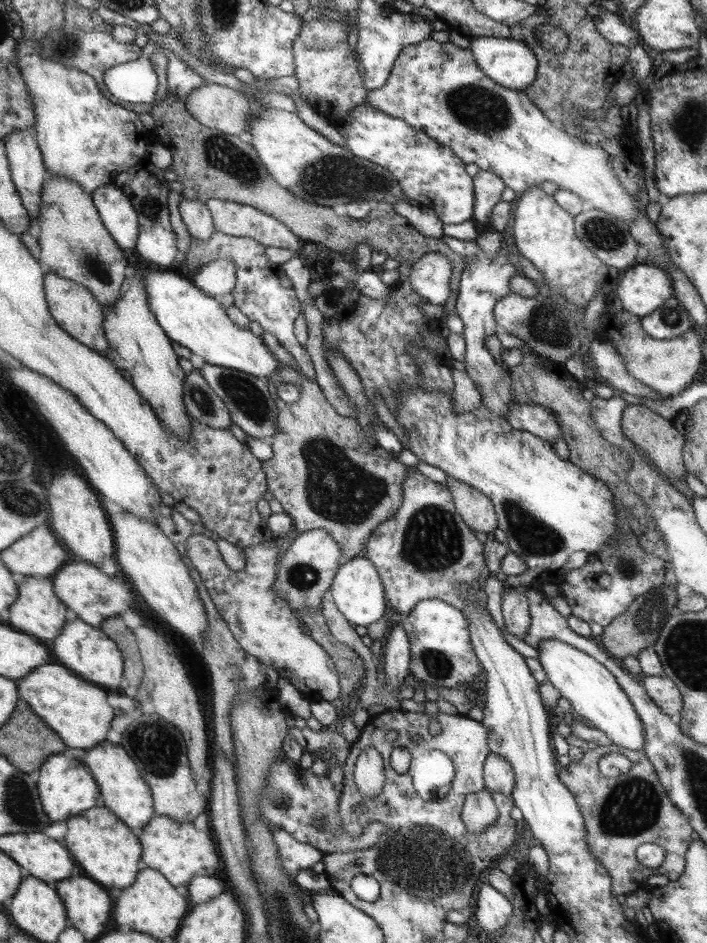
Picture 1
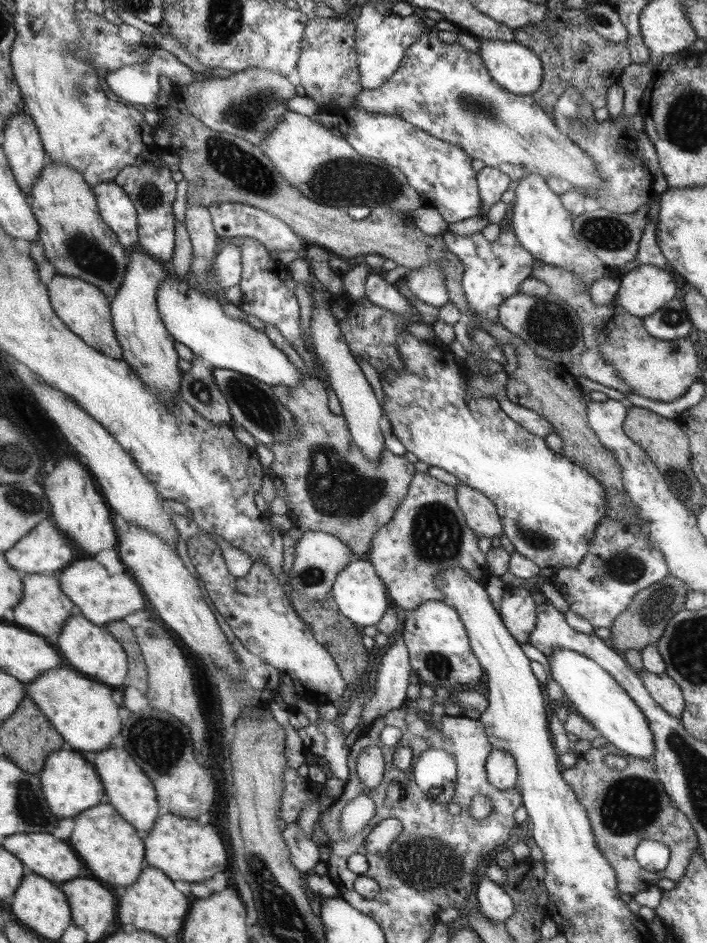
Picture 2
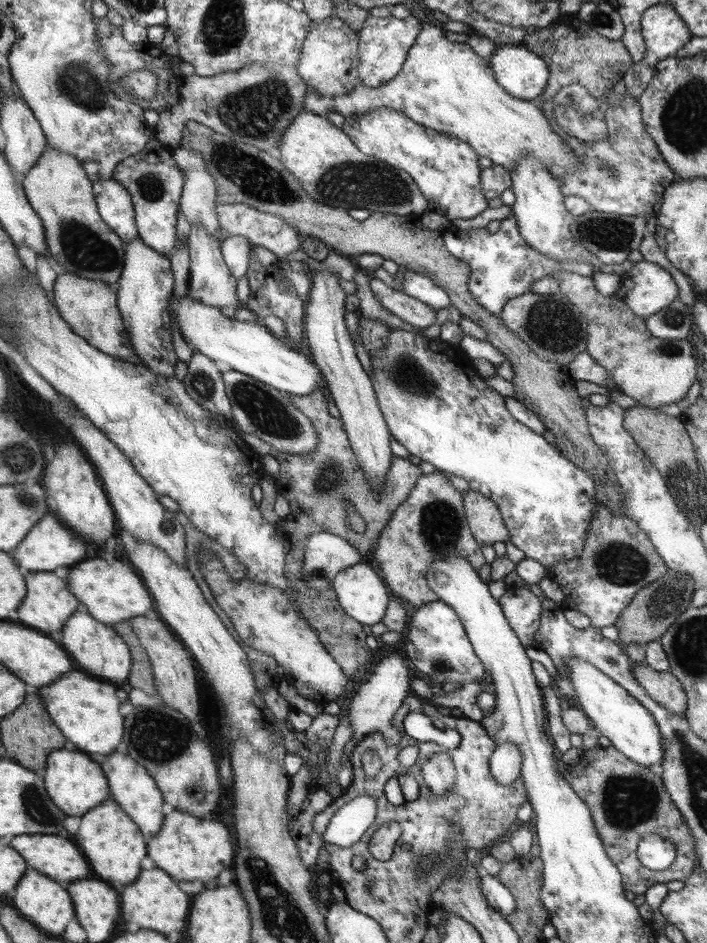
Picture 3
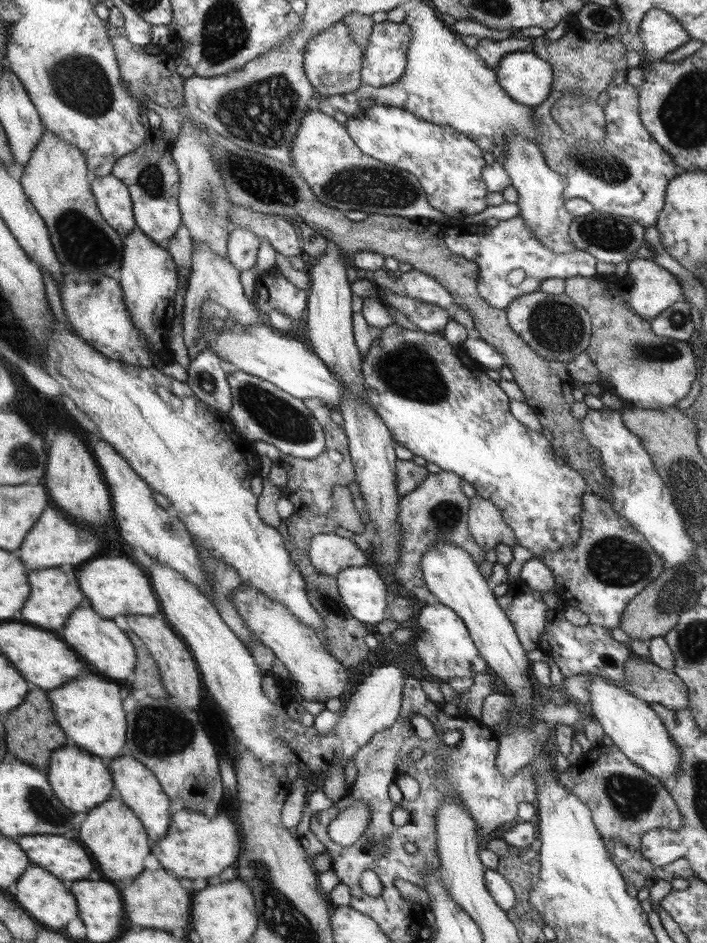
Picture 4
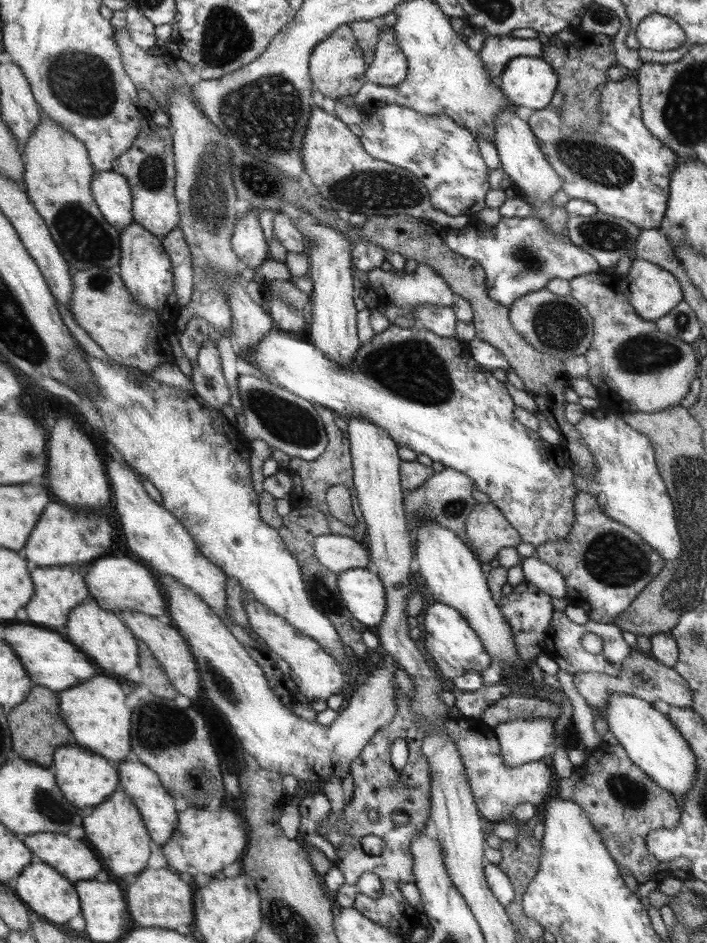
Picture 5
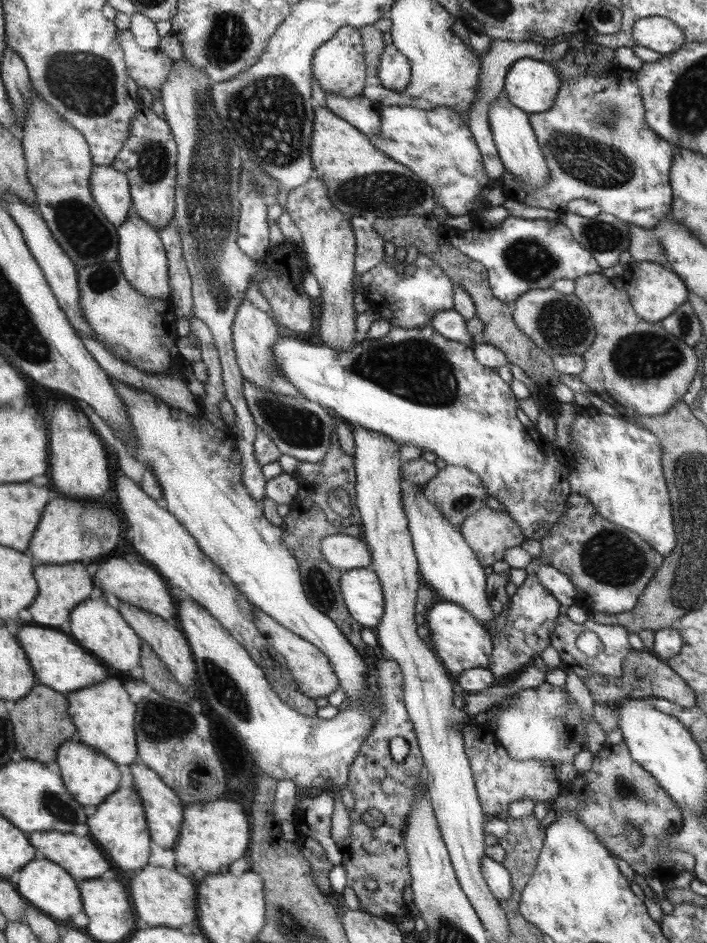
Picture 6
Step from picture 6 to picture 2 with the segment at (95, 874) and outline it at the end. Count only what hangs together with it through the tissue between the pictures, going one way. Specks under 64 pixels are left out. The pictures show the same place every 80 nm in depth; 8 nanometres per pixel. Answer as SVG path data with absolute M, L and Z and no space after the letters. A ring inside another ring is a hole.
M39 832L12 835L6 837L2 845L16 853L24 866L56 884L75 879L85 867L79 855L52 834Z

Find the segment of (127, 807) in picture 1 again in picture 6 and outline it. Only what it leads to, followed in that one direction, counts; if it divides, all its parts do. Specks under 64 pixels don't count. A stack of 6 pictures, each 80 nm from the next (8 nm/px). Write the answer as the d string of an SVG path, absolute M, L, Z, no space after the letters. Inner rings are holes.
M136 762L129 767L134 777L133 784L136 792L140 795L140 800L143 801L144 814L147 817L148 828L151 828L152 840L170 851L175 846L176 839L179 838L179 832L182 830L186 805L183 800L179 799L175 789L164 782L158 773L148 768L148 765Z

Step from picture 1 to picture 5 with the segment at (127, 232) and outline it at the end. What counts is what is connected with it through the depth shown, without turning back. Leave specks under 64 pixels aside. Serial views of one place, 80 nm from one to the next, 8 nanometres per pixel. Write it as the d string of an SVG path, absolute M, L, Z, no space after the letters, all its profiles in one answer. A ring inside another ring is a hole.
M112 170L95 171L91 180L95 203L108 224L115 225L119 231L132 224L134 197L130 196L130 187L127 177Z

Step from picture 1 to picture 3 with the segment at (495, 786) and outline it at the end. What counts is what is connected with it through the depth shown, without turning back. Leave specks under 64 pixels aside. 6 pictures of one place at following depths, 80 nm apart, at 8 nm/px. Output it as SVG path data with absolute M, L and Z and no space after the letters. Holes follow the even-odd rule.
M502 743L496 746L494 754L490 758L490 769L495 780L500 784L510 786L522 775L523 753L519 751L519 745Z

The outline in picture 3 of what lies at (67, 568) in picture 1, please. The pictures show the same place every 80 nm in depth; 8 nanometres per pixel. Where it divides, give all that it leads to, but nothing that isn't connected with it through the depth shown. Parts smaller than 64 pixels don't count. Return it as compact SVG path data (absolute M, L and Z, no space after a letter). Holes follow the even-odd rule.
M118 556L112 565L102 558L84 560L84 563L76 564L76 568L66 570L64 575L82 609L104 625L115 626L120 622L128 622L132 617L154 614L154 597L135 566L130 565L124 557Z

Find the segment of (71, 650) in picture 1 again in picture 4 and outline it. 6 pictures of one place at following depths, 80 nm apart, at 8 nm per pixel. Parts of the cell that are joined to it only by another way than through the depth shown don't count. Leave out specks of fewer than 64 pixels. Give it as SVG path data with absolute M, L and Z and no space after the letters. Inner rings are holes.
M80 606L67 620L68 628L64 628L62 638L74 649L94 674L102 674L112 681L124 682L135 670L138 657L135 645L128 637L122 621L98 616L91 606Z

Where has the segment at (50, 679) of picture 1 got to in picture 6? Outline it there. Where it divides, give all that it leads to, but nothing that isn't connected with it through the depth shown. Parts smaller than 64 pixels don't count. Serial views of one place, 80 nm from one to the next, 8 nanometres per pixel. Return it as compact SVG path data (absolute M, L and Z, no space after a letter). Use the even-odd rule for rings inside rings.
M108 677L101 683L67 693L68 708L77 728L78 740L111 757L116 764L138 762L138 738L135 736L137 705L130 700L122 680Z

